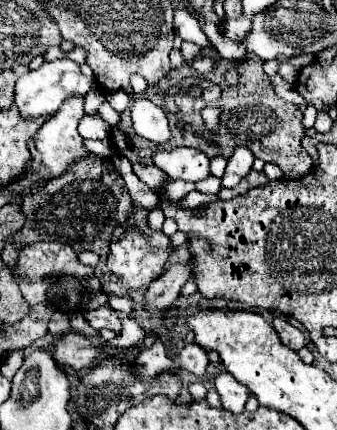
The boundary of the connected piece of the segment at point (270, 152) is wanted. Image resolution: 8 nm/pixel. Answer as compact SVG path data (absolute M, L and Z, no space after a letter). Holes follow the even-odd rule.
M248 53L242 61L226 61L224 59L224 61L218 63L214 75L216 75L216 83L222 87L222 97L218 101L218 105L224 109L220 133L212 135L204 129L200 109L206 107L206 103L198 97L196 101L192 99L188 103L186 125L182 123L182 113L170 115L172 137L170 137L170 141L166 141L166 145L162 145L162 149L176 149L180 145L188 145L188 147L200 149L208 157L214 157L214 155L230 157L230 153L236 147L248 145L258 159L274 161L286 177L304 175L312 167L312 159L304 151L304 147L300 145L300 139L304 137L302 113L296 105L286 103L284 99L280 99L274 93L274 89L270 85L270 77L262 71L262 61L258 61L258 57L254 57L252 53ZM228 69L236 69L240 73L240 81L234 87L228 87L226 79L224 79L224 73ZM244 69L248 69L248 71L244 71Z

